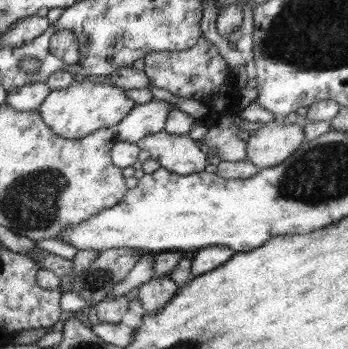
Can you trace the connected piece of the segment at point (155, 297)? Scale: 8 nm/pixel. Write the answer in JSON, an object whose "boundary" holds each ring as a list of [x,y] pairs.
{"boundary":[[[168,276],[151,278],[146,284],[139,286],[138,299],[146,313],[157,312],[165,307],[169,300],[177,295],[179,286]]]}

